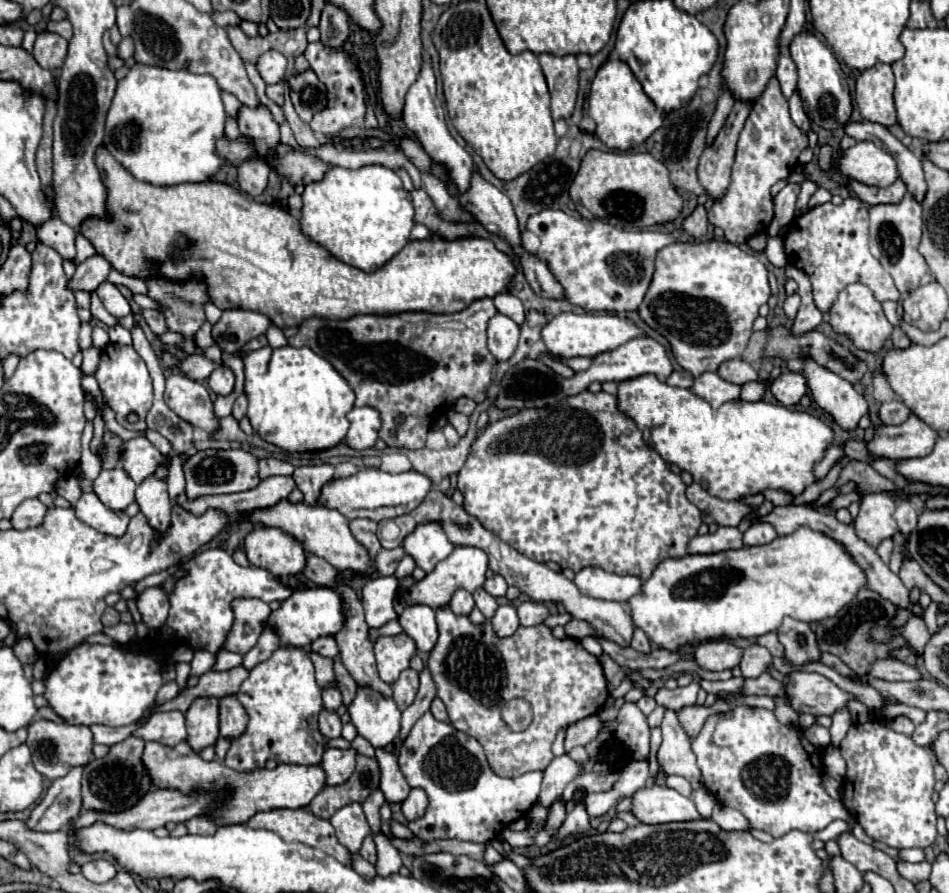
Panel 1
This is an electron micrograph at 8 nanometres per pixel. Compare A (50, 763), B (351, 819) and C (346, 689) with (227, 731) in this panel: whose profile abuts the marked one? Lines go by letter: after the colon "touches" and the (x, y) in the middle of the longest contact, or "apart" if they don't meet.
A: apart
B: apart
C: apart

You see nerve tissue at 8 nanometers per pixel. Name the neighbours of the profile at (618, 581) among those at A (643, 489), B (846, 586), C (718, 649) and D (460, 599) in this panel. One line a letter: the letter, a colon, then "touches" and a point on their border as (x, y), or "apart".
A: touches (611, 572)
B: touches (636, 594)
C: apart
D: apart

